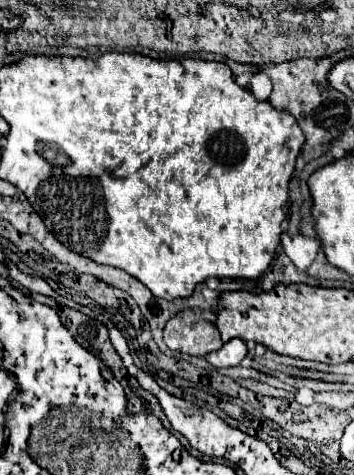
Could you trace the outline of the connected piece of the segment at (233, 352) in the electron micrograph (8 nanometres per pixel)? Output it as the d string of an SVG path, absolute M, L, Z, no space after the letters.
M230 339L228 343L222 345L222 349L212 351L206 355L206 361L220 369L220 367L234 367L240 365L240 361L246 357L246 343L242 339Z

